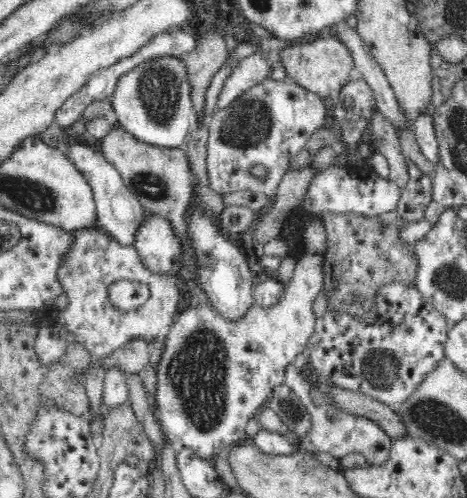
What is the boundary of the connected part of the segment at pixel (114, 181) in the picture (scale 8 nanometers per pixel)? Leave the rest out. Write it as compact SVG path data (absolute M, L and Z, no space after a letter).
M69 144L68 159L75 165L75 169L83 174L85 181L93 190L94 203L96 204L97 220L95 226L104 234L115 239L123 247L130 247L135 242L135 231L145 223L146 209L139 199L127 188L120 173L112 164L107 162L103 153L97 148L85 144Z

